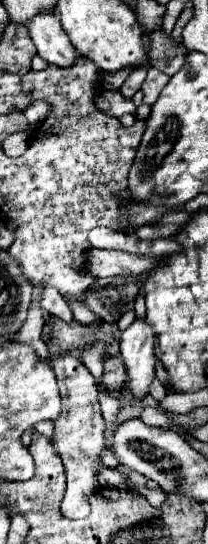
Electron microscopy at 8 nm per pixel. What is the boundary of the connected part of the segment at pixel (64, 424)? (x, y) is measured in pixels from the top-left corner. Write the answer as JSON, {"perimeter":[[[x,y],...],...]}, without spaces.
{"perimeter":[[[60,356],[54,360],[54,374],[58,378],[58,388],[62,396],[60,420],[56,420],[54,424],[54,448],[64,462],[68,478],[60,510],[66,518],[78,520],[90,514],[88,498],[100,488],[96,480],[96,460],[100,458],[100,452],[108,446],[108,440],[98,404],[98,382],[82,364],[82,360],[74,356]]]}

